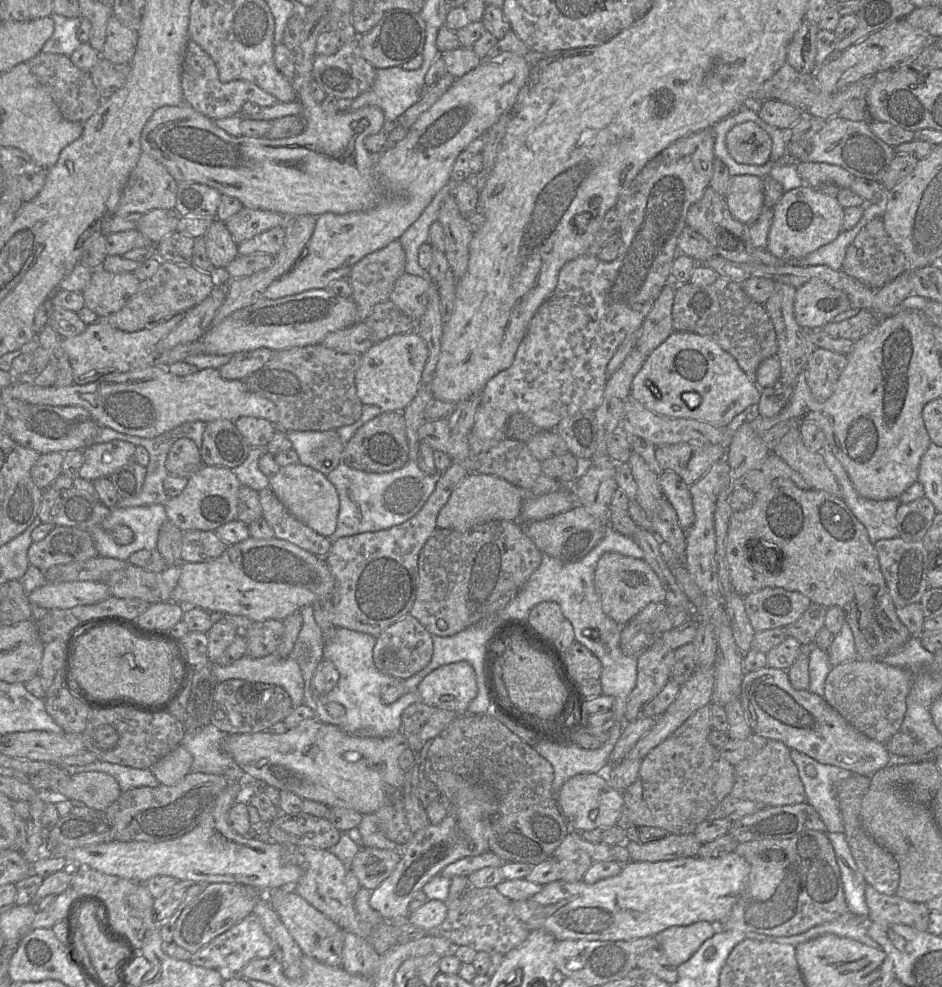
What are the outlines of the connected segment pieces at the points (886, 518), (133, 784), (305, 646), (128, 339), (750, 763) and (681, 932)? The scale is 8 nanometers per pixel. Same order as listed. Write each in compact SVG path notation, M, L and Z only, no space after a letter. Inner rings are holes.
M830 450L820 453L826 466L834 474L841 488L841 497L856 519L865 527L870 542L899 537L896 512L897 498L870 500L862 497L852 484L846 470Z
M96 761L83 766L60 767L68 773L105 773L115 779L121 792L139 787L157 787L159 781L153 775L151 768L137 769L119 764Z
M304 607L301 609L301 614L303 617L303 624L302 624L302 628L301 631L298 635L298 638L296 640L294 649L292 650L291 654L290 654L290 658L293 658L294 660L297 661L300 670L301 670L301 674L303 677L303 681L304 681L304 700L303 700L303 705L309 707L310 709L313 710L314 712L314 717L316 719L318 719L319 721L323 722L323 723L327 723L327 724L332 724L335 725L337 727L339 727L342 731L353 735L353 736L358 736L358 737L371 737L371 738L385 738L385 737L389 737L392 736L398 732L400 732L400 726L401 726L401 715L402 712L404 711L404 709L406 709L408 706L410 706L411 704L417 703L418 701L420 701L420 698L417 694L416 691L410 691L406 694L404 694L403 696L401 696L397 701L391 703L391 704L385 704L382 700L382 692L384 688L387 688L388 686L392 685L392 684L396 684L399 680L404 680L404 679L396 679L387 675L384 675L383 673L381 673L374 665L373 662L373 656L372 656L372 650L375 644L375 640L376 638L369 635L369 634L365 634L365 633L361 633L361 632L356 632L350 629L346 629L346 628L334 628L334 630L330 630L330 633L327 633L327 640L325 641L324 644L324 637L323 637L323 633L322 631L319 629L318 624L315 621L314 615L313 615L313 609L312 607ZM322 659L328 659L330 660L337 672L338 672L338 680L336 685L334 686L334 688L327 694L325 695L319 695L317 693L315 693L315 691L313 690L312 687L312 678L313 678L313 674L316 670L317 665L319 664L319 662Z
M184 313L163 319L154 327L135 332L125 332L110 325L107 319L99 319L74 337L62 338L61 345L68 357L75 384L85 384L117 372L128 372L157 364L157 345L182 321Z
M767 740L760 752L734 766L735 782L729 796L754 801L765 807L790 806L806 802L804 786L790 751L780 741Z
M700 921L686 926L672 926L657 938L657 947L675 967L687 961L700 945L719 930L718 924Z

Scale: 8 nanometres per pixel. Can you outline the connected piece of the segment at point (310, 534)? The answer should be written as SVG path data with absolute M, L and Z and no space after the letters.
M268 487L259 491L259 502L262 508L262 517L270 524L273 529L274 537L288 541L316 556L325 558L331 549L332 542L330 537L326 538L304 523L297 520L277 499L272 490Z

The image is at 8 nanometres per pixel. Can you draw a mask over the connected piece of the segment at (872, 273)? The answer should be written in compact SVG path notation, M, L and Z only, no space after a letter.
M882 218L870 221L860 230L849 246L842 266L844 273L874 291L897 278L906 270L909 270L909 263L903 252L897 248L887 234Z

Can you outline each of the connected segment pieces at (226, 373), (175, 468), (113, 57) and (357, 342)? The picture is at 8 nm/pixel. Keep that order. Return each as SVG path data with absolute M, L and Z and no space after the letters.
M259 348L233 354L230 360L218 370L226 380L243 380L252 372L261 368L273 356L274 351Z
M177 438L170 447L166 469L170 475L189 478L204 464L196 444L188 438Z
M116 17L109 18L100 57L115 64L130 64L138 41L137 31L124 26Z
M364 322L329 333L322 340L321 345L340 353L362 355L369 350L375 342L372 331Z

